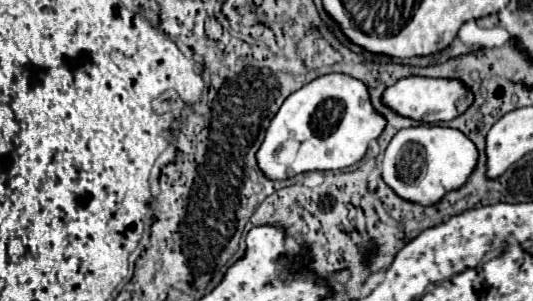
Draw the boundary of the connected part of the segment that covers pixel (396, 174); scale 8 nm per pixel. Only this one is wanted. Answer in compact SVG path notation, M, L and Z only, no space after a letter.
M411 127L401 129L387 145L381 161L383 181L403 199L435 205L447 191L461 187L477 165L477 147L457 129Z

